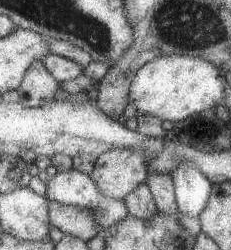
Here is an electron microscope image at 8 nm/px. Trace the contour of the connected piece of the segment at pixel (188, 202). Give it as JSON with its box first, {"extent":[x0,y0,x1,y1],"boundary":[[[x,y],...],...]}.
{"extent":[170,162,211,217],"boundary":[[[182,162],[170,173],[178,211],[198,217],[207,203],[211,182],[192,164]]]}

